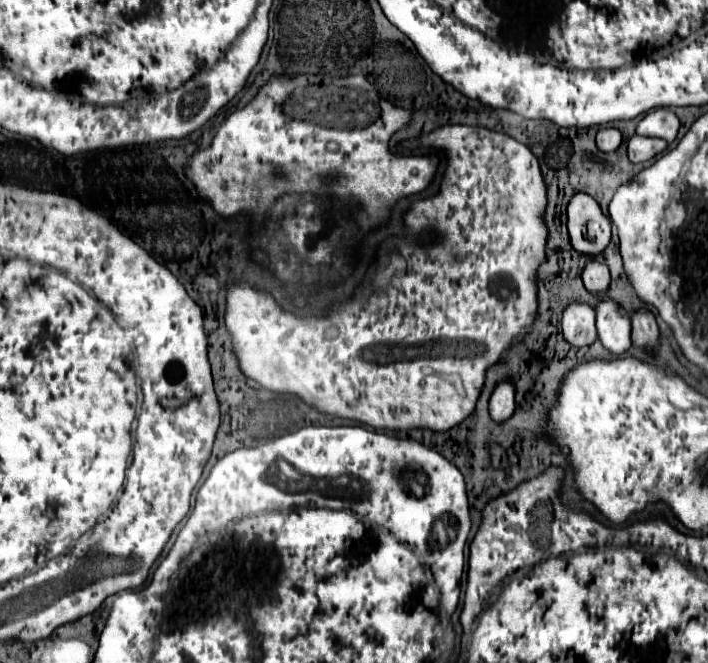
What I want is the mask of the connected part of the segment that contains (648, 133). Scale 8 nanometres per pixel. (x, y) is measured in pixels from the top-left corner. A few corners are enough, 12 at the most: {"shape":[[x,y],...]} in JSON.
{"shape":[[653,109],[635,133],[671,143],[679,119],[671,109]]}

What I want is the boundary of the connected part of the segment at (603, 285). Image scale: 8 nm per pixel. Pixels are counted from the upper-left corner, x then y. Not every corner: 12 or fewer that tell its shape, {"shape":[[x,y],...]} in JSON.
{"shape":[[603,261],[585,263],[583,283],[591,293],[609,287],[609,267]]}

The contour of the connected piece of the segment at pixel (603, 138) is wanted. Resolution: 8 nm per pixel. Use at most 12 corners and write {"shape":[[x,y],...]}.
{"shape":[[615,127],[597,131],[597,147],[603,153],[613,153],[623,141]]}

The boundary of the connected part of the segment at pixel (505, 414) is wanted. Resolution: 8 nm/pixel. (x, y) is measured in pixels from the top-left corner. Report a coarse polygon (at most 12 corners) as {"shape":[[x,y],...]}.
{"shape":[[499,383],[489,399],[493,421],[505,421],[515,409],[515,387]]}

